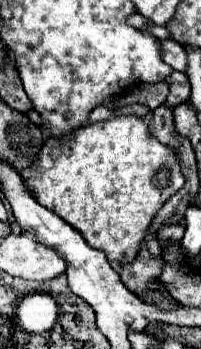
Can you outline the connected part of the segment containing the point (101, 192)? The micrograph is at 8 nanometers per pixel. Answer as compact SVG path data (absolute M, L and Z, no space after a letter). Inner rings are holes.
M115 114L109 120L81 126L67 136L49 138L39 152L37 166L33 166L33 170L23 170L23 176L45 208L79 230L93 248L101 248L109 260L119 264L127 264L137 256L137 248L153 216L185 182L179 154L171 146L153 140L147 124L137 114Z

